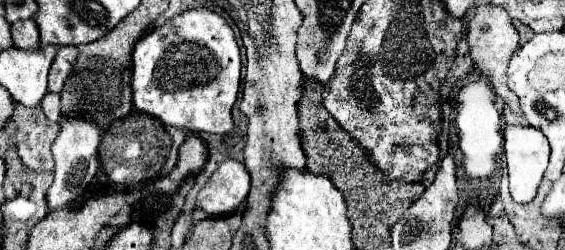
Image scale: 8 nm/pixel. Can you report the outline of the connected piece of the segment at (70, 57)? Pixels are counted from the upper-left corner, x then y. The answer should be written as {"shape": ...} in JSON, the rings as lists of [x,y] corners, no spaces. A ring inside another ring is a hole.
{"shape":[[[57,47],[57,55],[49,71],[49,91],[59,93],[77,59],[77,47]]]}

